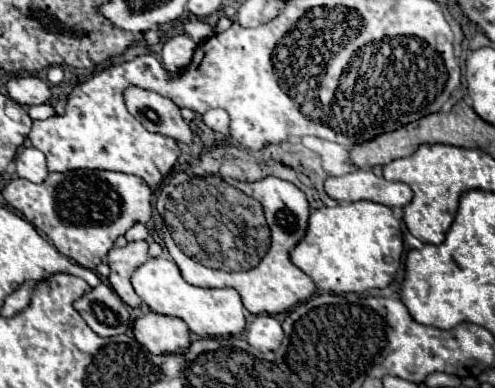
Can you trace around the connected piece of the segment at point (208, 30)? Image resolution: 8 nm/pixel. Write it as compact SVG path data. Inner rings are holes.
M187 18L183 20L183 32L189 34L197 44L201 44L203 40L211 38L217 30L215 30L215 24L209 24L201 18Z

